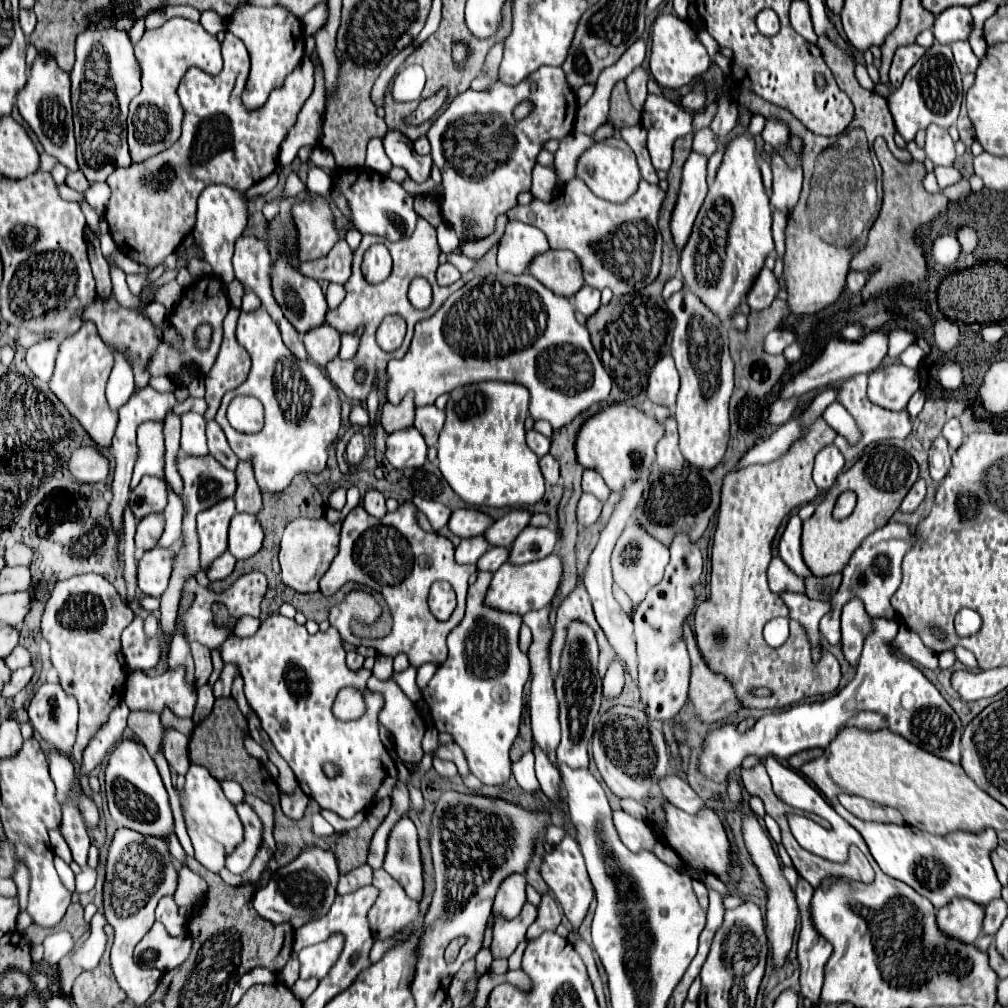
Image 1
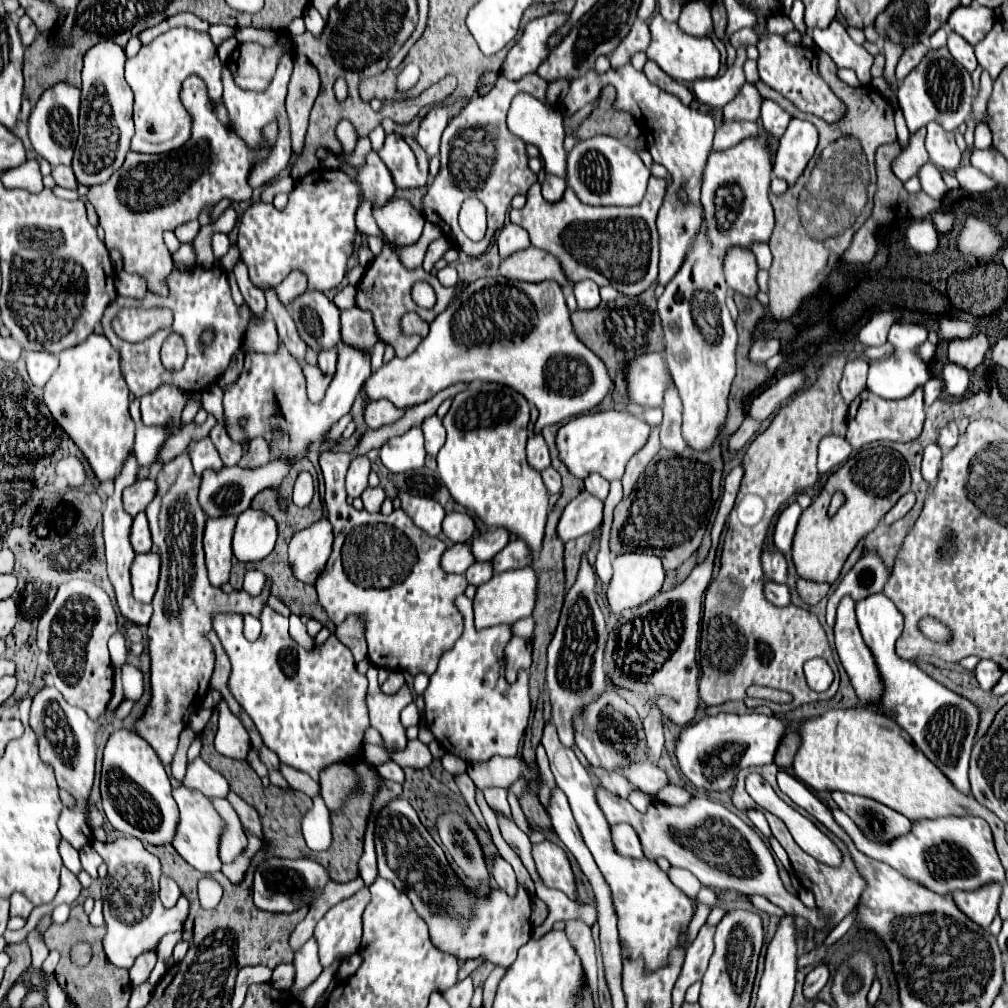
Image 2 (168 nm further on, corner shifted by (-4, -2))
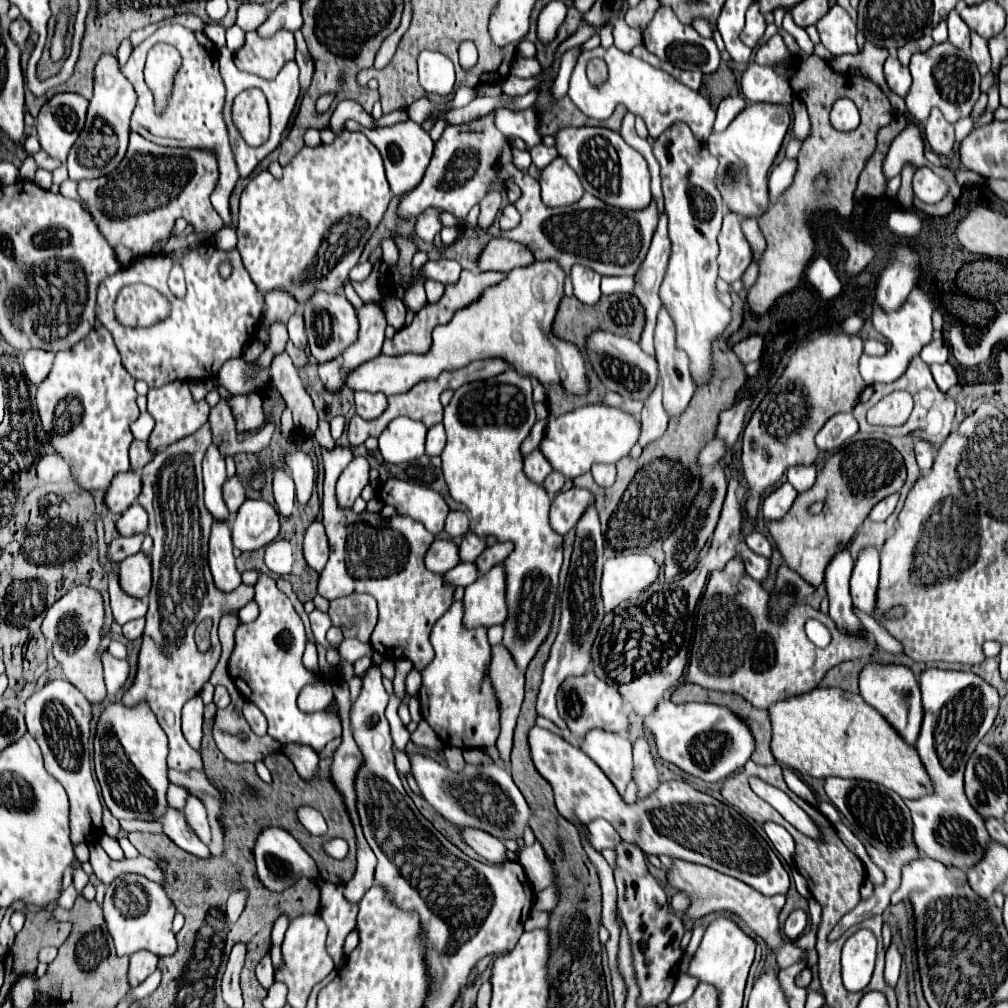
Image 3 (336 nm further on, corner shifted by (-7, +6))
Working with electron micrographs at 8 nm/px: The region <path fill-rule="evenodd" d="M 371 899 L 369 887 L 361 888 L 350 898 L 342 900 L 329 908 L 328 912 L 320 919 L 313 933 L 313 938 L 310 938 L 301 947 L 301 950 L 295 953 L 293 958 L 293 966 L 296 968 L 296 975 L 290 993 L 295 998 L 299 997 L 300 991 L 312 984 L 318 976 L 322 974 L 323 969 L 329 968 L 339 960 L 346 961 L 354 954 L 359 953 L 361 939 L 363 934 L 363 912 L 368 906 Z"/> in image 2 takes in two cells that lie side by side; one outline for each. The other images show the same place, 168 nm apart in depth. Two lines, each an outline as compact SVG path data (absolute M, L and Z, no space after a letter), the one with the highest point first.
M369 887L361 888L350 898L342 900L329 908L328 912L320 919L313 933L313 938L319 949L319 960L322 963L323 969L329 968L339 960L346 961L354 954L359 953L361 939L363 934L363 912L368 906L371 899Z
M310 938L301 947L301 950L295 953L293 966L296 968L296 975L292 989L289 992L295 998L298 998L300 991L312 984L314 980L317 980L323 971L316 939Z

